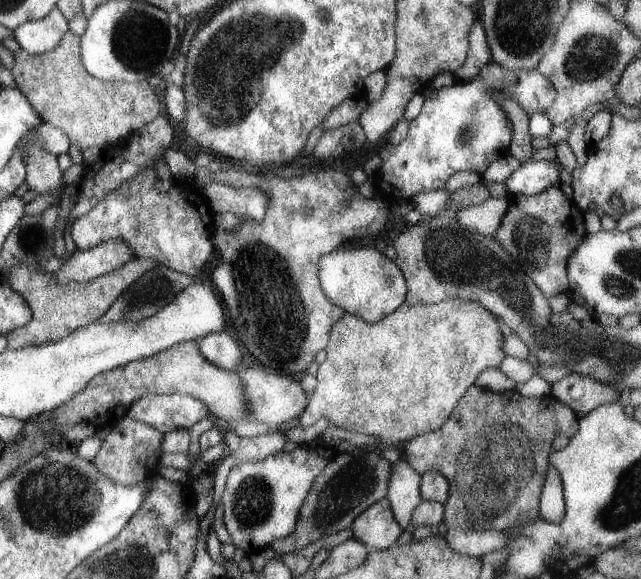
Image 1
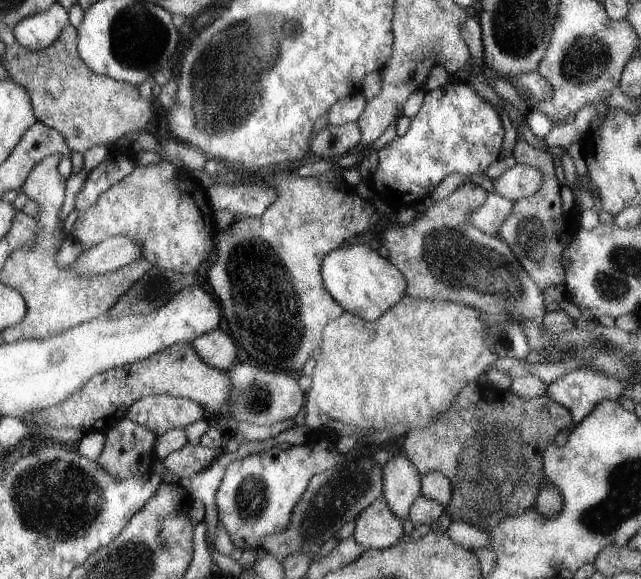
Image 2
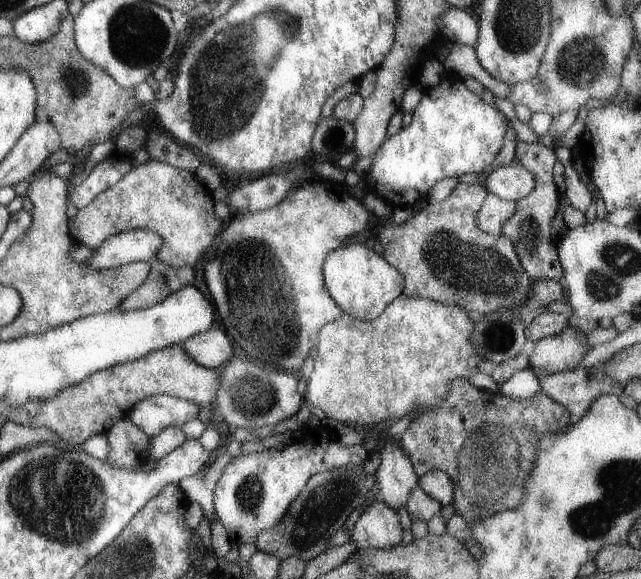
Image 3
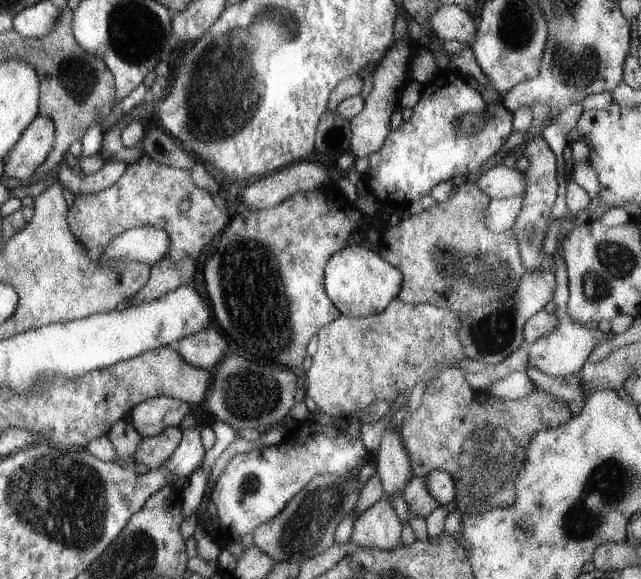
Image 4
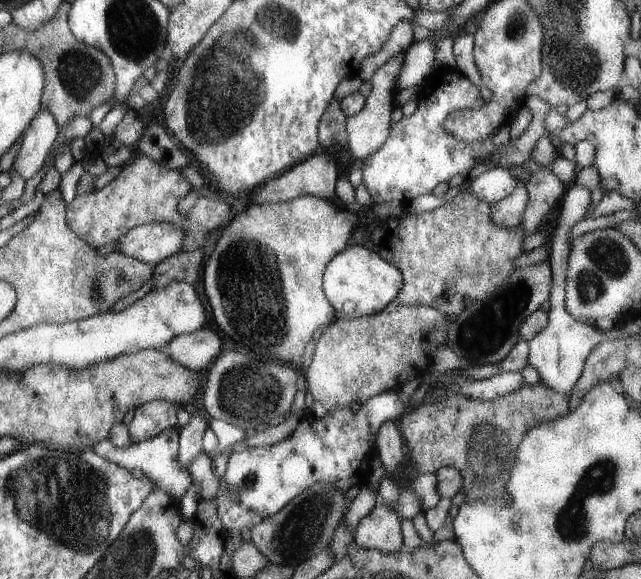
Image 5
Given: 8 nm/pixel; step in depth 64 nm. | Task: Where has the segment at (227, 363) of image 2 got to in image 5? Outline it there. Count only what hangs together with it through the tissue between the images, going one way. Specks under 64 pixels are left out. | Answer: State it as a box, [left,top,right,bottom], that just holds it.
[161,327,222,372]

